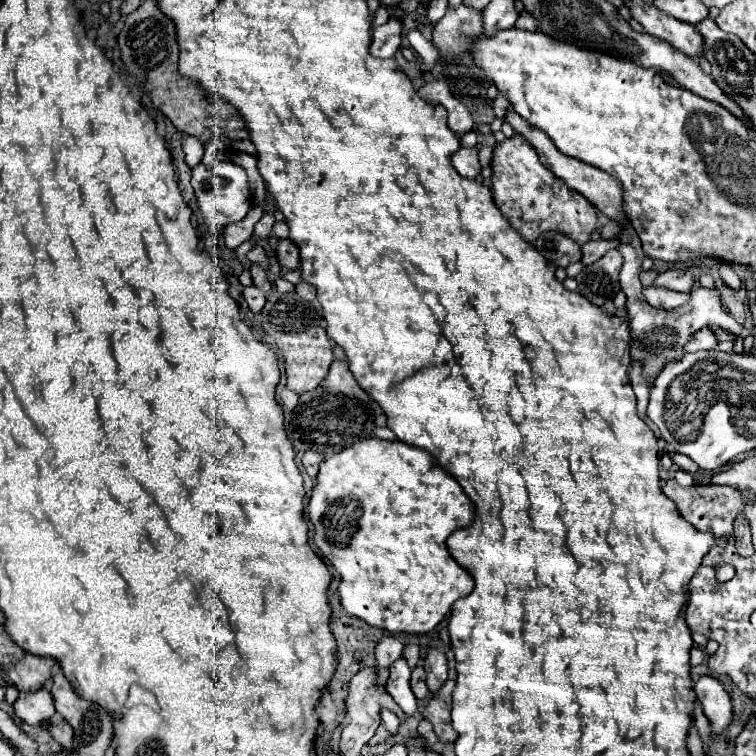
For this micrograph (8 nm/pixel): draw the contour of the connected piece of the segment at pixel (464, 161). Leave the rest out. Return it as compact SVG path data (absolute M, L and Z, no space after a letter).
M460 148L452 156L452 164L458 170L460 176L476 178L480 174L480 162L478 162L478 148Z

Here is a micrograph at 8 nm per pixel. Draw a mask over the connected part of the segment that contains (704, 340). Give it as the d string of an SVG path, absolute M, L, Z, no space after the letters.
M700 328L698 332L694 332L692 340L684 346L686 352L698 352L698 350L712 350L718 346L718 340L714 336L714 332L710 328Z

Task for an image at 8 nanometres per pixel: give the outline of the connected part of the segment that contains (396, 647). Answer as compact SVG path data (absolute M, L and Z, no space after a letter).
M384 636L376 646L376 664L380 668L390 668L402 656L404 644L394 636Z

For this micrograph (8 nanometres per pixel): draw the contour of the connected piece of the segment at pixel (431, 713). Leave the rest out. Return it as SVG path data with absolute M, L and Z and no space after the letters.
M446 680L446 684L432 696L432 700L428 702L428 706L424 708L424 718L430 720L430 724L434 726L436 736L442 742L454 742L456 740L456 732L450 726L450 706L452 706L452 690L454 690L454 680Z

